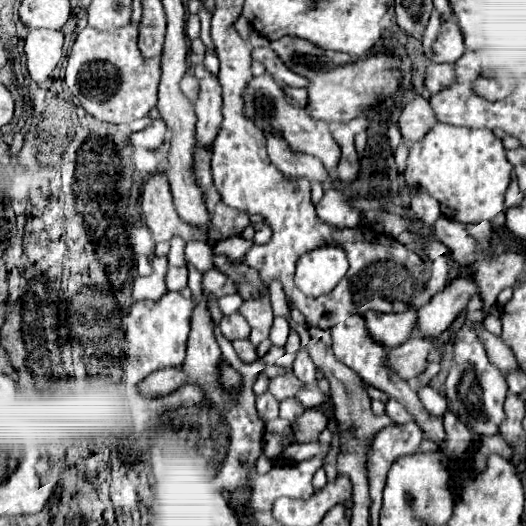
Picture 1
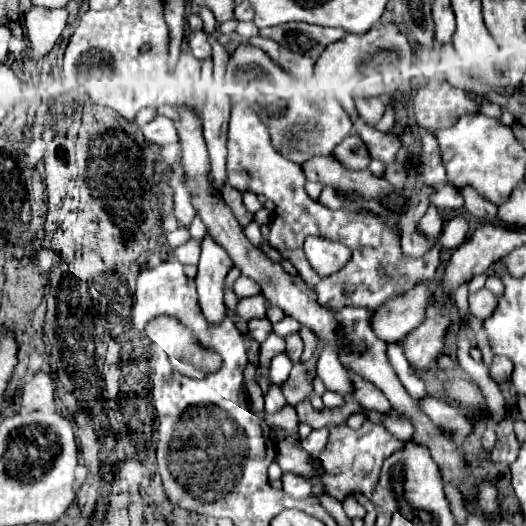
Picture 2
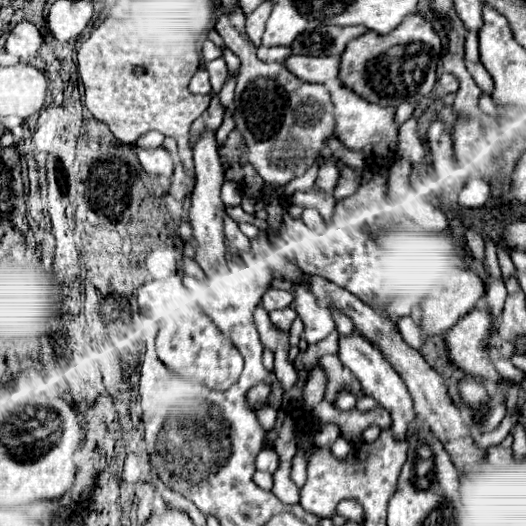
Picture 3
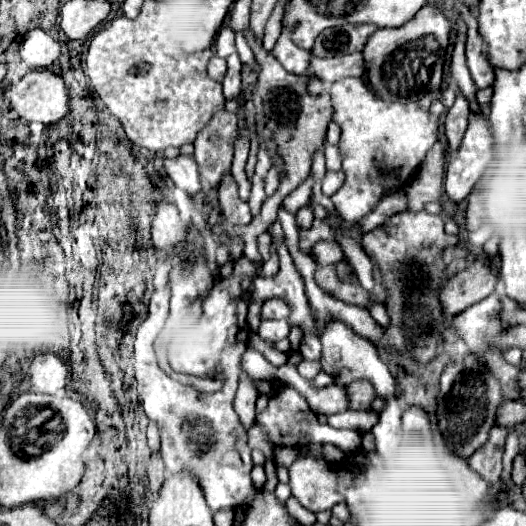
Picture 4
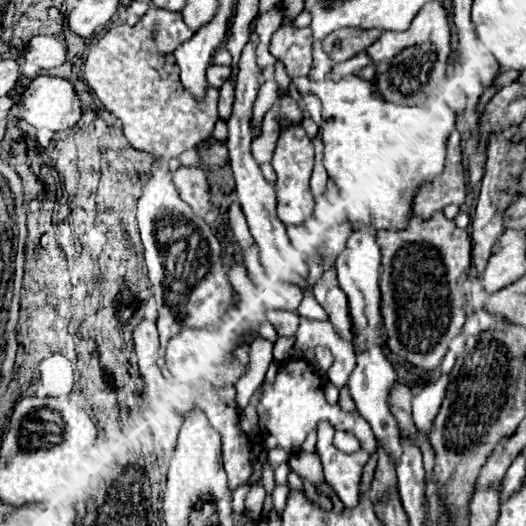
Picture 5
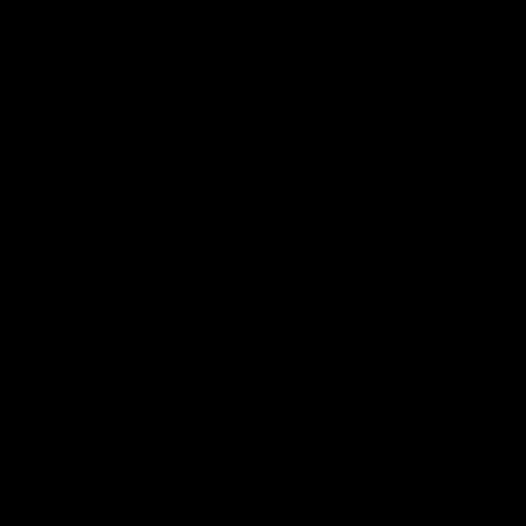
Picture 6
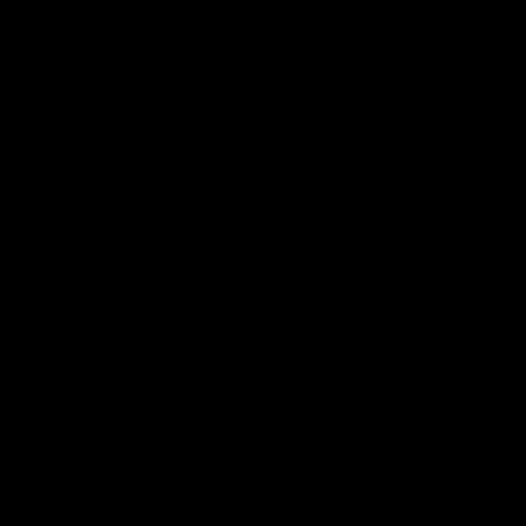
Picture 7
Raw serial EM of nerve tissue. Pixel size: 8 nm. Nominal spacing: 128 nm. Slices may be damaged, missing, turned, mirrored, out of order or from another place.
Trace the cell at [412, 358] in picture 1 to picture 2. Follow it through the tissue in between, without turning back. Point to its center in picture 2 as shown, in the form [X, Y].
[422, 347]

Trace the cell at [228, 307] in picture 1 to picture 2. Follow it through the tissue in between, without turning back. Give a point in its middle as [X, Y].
[244, 288]

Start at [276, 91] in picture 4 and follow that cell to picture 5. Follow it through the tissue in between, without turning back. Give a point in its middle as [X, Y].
[289, 109]

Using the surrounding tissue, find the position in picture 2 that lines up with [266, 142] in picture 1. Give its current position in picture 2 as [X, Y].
[272, 124]

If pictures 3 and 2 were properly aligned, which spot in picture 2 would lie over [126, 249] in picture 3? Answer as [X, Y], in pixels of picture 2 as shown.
[134, 234]

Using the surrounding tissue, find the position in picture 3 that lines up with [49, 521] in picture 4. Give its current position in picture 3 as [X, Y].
[53, 515]

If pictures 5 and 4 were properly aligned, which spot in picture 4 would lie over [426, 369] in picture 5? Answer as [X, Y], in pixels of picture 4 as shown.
[420, 376]

